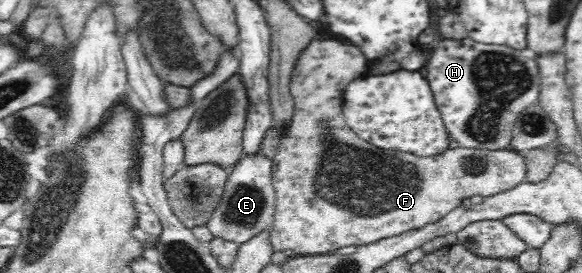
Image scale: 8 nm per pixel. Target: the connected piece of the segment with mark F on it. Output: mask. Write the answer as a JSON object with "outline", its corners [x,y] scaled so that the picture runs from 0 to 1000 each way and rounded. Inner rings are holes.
{"outline":[[[546,136],[538,143],[512,212],[509,245],[500,275],[497,326],[507,377],[507,410],[498,454],[493,462],[490,495],[479,527],[474,564],[469,579],[467,608],[467,674],[473,696],[473,780],[471,821],[460,850],[460,875],[467,897],[467,923],[485,923],[488,916],[503,916],[509,938],[514,934],[560,934],[570,930],[591,901],[622,901],[639,894],[655,872],[667,872],[672,861],[686,861],[692,850],[718,842],[730,832],[734,821],[747,817],[759,806],[771,777],[777,777],[784,758],[790,758],[799,729],[809,718],[844,722],[861,703],[869,703],[883,689],[893,670],[904,667],[907,645],[907,604],[904,582],[899,579],[893,553],[876,546],[863,549],[832,549],[813,542],[777,542],[766,546],[763,557],[746,575],[715,571],[704,560],[689,560],[679,549],[663,553],[655,542],[646,542],[641,527],[629,513],[622,513],[601,465],[596,462],[595,432],[589,425],[589,341],[595,311],[605,300],[608,286],[622,278],[622,264],[632,249],[629,220],[622,220],[622,190],[615,190],[615,176],[608,176],[605,161],[591,161],[581,147],[546,147]]]}

